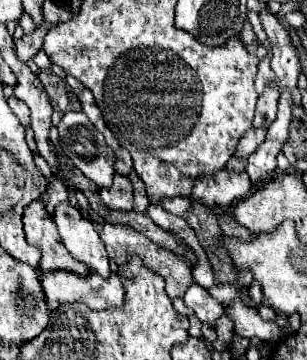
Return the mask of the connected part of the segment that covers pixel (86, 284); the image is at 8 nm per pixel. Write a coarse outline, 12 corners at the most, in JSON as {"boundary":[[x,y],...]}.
{"boundary":[[40,272],[48,308],[124,306],[116,274]]}

